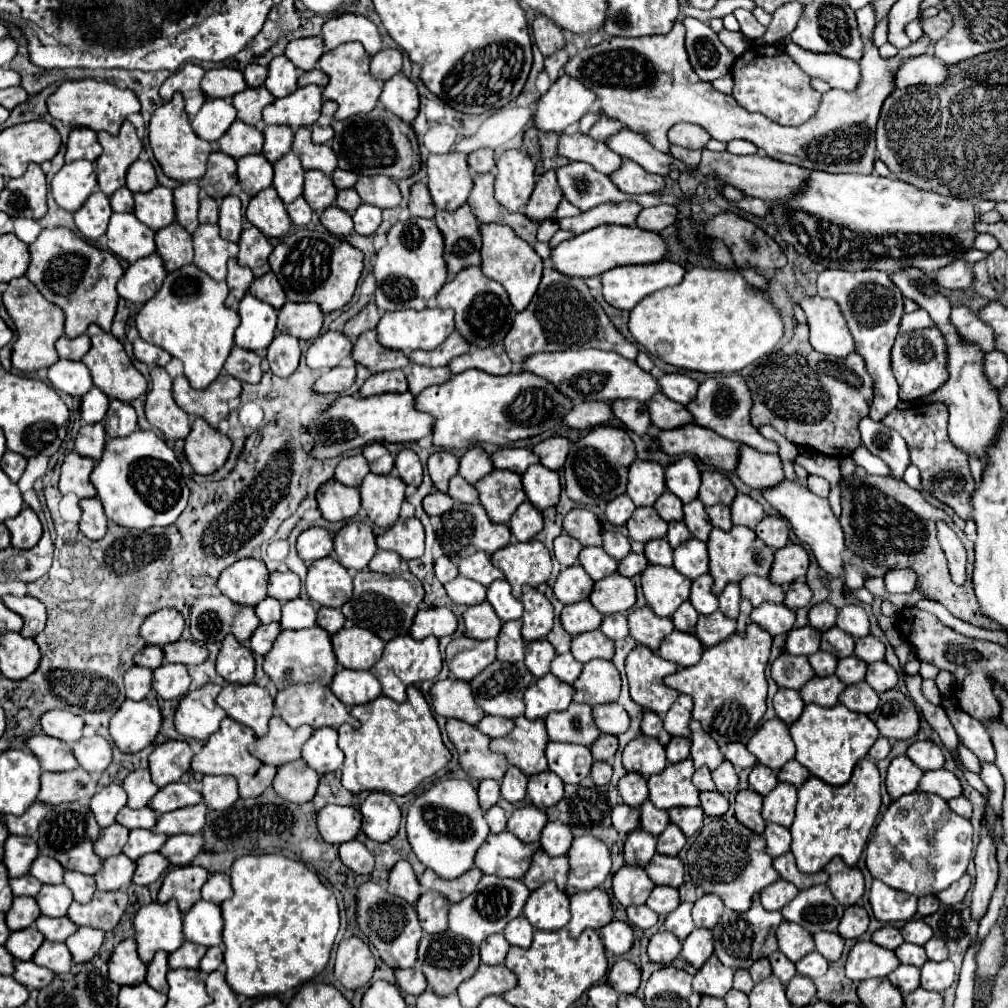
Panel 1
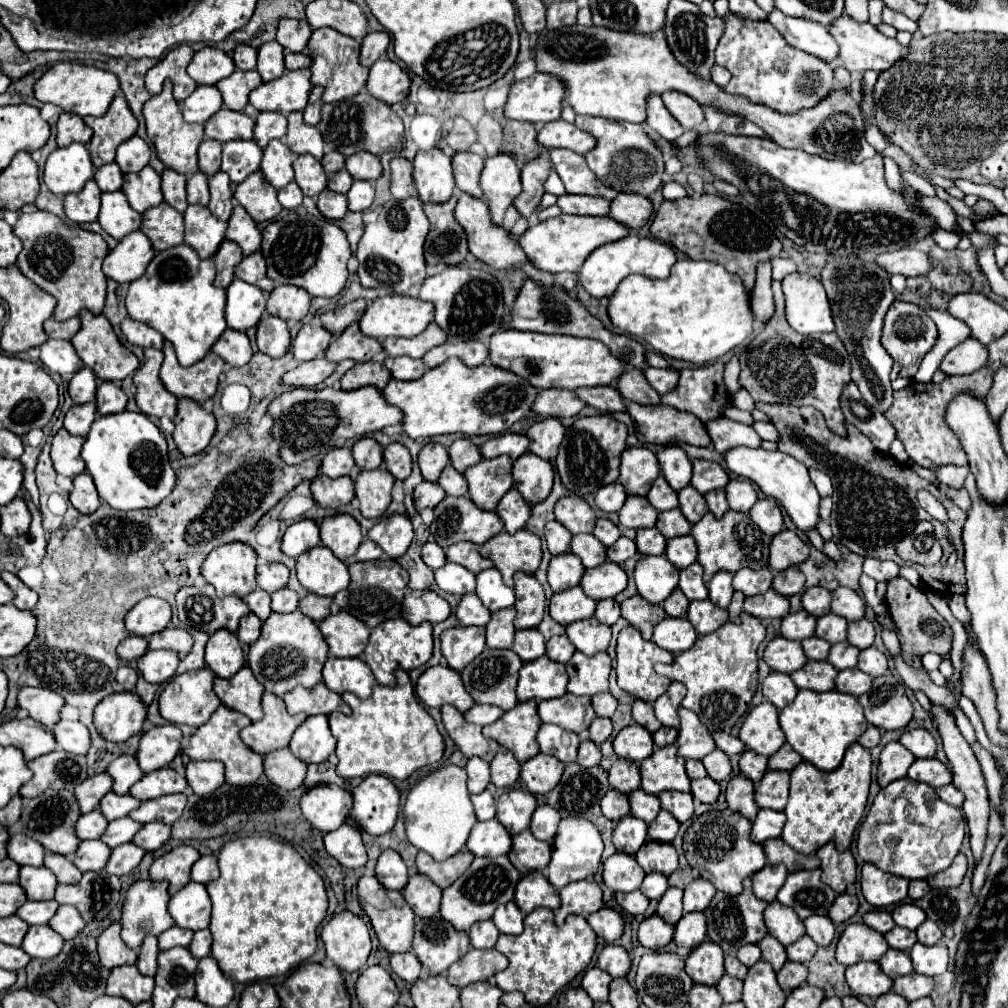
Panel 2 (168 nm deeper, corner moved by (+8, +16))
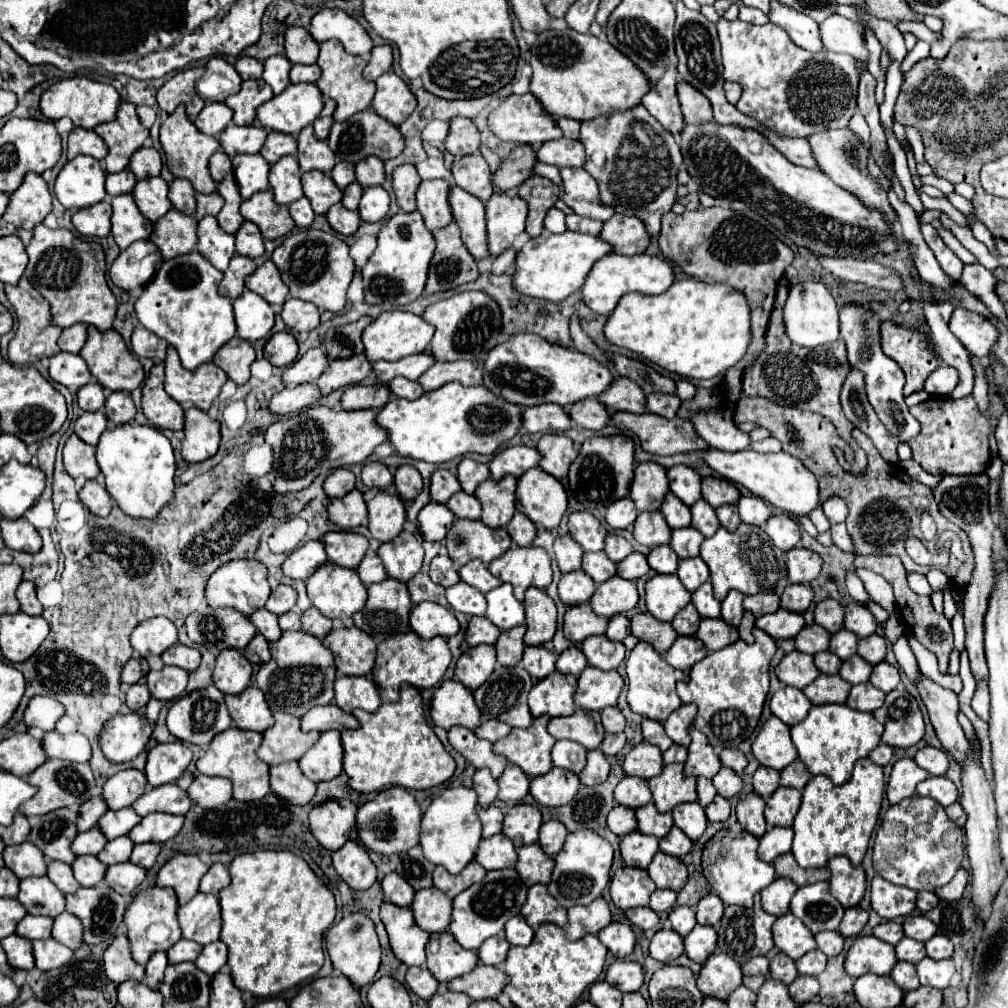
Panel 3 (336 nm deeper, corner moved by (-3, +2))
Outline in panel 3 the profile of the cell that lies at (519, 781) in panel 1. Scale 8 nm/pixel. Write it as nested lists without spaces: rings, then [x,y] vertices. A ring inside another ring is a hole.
[[[508,762],[504,774],[498,778],[498,800],[502,802],[522,802],[522,798],[528,794],[528,776],[522,772],[520,766],[514,766]]]

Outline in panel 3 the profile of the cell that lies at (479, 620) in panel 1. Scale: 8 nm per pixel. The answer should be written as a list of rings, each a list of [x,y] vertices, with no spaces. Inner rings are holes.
[[[474,616],[466,628],[466,642],[468,646],[478,646],[478,644],[494,644],[500,636],[500,630],[488,620],[488,618],[478,618]]]

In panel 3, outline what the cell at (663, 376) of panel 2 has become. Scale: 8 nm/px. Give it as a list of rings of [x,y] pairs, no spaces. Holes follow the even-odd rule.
[[[650,394],[646,396],[646,410],[662,418],[674,418],[680,408],[680,398],[676,394]]]

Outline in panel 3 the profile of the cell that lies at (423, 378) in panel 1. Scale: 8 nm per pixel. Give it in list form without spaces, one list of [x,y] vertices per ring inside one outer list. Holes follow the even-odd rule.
[[[402,376],[394,378],[390,384],[388,384],[390,392],[398,398],[406,398],[406,400],[416,400],[418,396],[424,394],[422,386],[418,386],[418,382],[412,382],[412,380],[406,380]]]

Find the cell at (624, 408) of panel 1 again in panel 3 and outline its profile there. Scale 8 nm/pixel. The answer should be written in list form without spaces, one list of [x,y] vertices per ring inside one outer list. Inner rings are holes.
[[[584,398],[582,402],[574,402],[574,406],[566,410],[574,424],[588,428],[588,430],[600,430],[610,424],[610,414],[598,398]]]

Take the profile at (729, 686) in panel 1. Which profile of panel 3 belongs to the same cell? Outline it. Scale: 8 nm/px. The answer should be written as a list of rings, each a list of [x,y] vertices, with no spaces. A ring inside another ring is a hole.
[[[754,628],[752,632],[756,638],[754,644],[746,644],[744,640],[738,640],[738,642],[734,642],[734,644],[730,644],[718,652],[710,652],[702,662],[698,662],[690,670],[688,682],[678,682],[680,700],[684,704],[696,704],[698,706],[698,714],[694,718],[694,728],[700,730],[716,750],[738,748],[738,744],[754,732],[754,728],[760,720],[760,714],[762,714],[764,700],[768,696],[768,670],[770,670],[770,662],[772,662],[774,654],[776,654],[776,642],[774,642],[774,638],[770,638],[760,628]]]

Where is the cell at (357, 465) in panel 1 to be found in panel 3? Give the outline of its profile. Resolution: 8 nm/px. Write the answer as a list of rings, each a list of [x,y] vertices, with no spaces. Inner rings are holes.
[[[336,468],[326,480],[324,480],[324,492],[328,498],[338,498],[354,490],[356,478],[348,468]]]

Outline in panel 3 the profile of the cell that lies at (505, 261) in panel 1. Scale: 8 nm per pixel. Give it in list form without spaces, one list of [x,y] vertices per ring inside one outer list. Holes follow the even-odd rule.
[[[450,186],[448,202],[452,208],[452,218],[460,228],[462,242],[474,258],[488,256],[486,246],[486,210],[484,202],[460,186]]]

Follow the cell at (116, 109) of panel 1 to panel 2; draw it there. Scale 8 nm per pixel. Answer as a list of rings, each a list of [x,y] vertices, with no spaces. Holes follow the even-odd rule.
[[[57,62],[35,82],[37,100],[57,104],[63,110],[79,114],[79,116],[103,116],[111,100],[119,92],[121,92],[119,78],[115,78],[113,72],[107,72],[95,66],[85,66],[79,62]]]

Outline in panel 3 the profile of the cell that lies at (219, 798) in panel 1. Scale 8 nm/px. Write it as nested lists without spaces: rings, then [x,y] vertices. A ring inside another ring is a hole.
[[[198,774],[188,788],[188,796],[202,808],[218,808],[232,798],[232,782]]]

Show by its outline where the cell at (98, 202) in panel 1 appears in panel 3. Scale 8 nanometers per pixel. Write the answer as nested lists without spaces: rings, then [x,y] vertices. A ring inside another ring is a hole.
[[[98,202],[90,208],[82,208],[72,216],[74,228],[82,236],[98,236],[104,238],[110,234],[110,216],[112,208],[108,202]]]

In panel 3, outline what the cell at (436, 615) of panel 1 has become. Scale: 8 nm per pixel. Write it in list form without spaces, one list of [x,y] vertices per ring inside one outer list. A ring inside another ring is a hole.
[[[434,602],[416,604],[410,612],[410,626],[420,638],[450,638],[460,630],[454,614]]]

